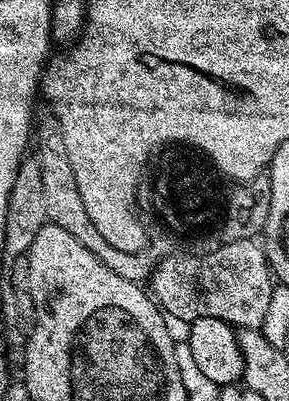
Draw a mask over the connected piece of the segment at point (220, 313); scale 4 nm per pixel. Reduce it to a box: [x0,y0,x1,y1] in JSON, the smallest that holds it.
[149,238,273,329]

